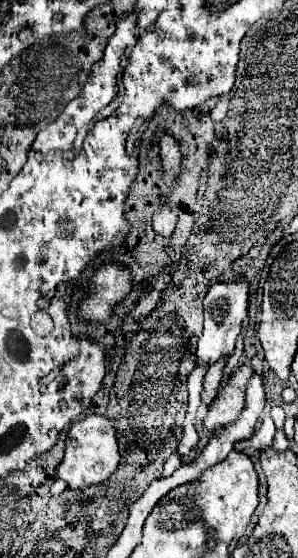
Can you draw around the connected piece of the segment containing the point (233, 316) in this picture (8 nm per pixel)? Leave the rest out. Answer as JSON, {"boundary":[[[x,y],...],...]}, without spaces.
{"boundary":[[[236,280],[230,284],[214,284],[204,296],[204,332],[198,338],[198,364],[212,366],[220,358],[228,358],[234,352],[234,344],[242,332],[242,320],[246,318],[248,306],[248,282]]]}

